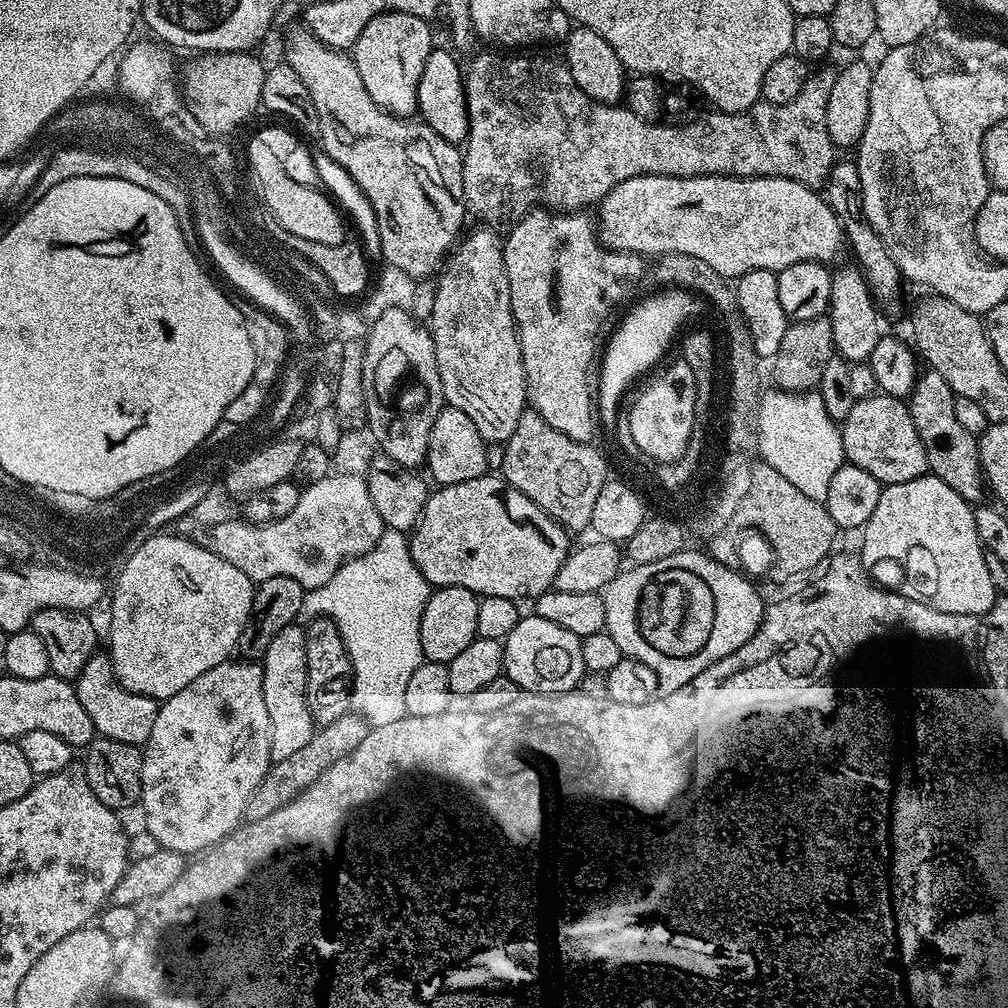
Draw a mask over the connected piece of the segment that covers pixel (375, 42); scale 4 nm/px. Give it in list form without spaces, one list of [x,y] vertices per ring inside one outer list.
[[[384,11],[361,27],[360,37],[350,49],[352,60],[362,74],[366,94],[388,112],[405,116],[417,111],[416,90],[422,66],[434,47],[429,21],[414,13]]]

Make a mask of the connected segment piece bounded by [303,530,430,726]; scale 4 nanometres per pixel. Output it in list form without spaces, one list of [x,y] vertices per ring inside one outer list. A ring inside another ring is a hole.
[[[391,530],[381,531],[380,541],[369,552],[345,560],[328,582],[305,591],[303,615],[308,618],[328,616],[342,636],[352,663],[350,704],[369,725],[398,722],[406,714],[406,682],[410,682],[410,674],[414,674],[414,670],[418,670],[424,660],[420,619],[429,591],[428,580],[418,570],[418,566],[414,566],[412,555],[408,553],[405,533]]]

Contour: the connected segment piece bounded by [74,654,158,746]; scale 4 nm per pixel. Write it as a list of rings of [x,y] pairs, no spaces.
[[[93,654],[89,657],[82,666],[80,675],[75,677],[74,687],[78,694],[78,702],[82,702],[86,714],[90,714],[90,722],[94,722],[99,735],[114,738],[114,742],[130,742],[137,746],[148,743],[156,717],[157,701],[123,688],[107,655]]]

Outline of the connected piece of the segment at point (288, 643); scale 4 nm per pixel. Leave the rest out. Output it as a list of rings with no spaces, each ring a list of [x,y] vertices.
[[[299,623],[287,624],[266,646],[262,653],[264,681],[262,690],[266,698],[266,714],[270,718],[270,754],[273,761],[290,758],[310,742],[314,731],[312,715],[306,706],[306,638]]]

